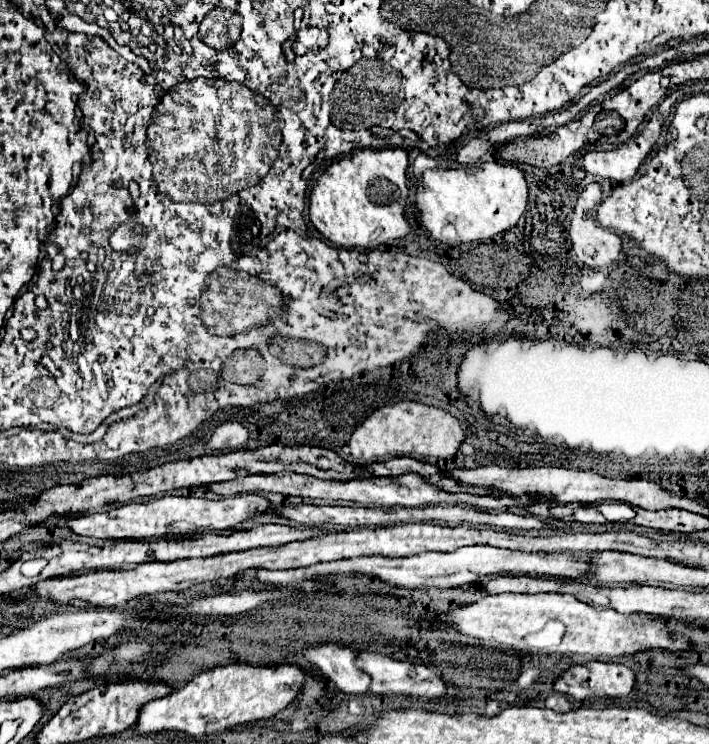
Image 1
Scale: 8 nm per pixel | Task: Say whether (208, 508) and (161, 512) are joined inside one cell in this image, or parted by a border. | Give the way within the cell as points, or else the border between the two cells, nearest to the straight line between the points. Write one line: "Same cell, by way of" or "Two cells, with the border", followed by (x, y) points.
Same cell, by way of (183, 507)

